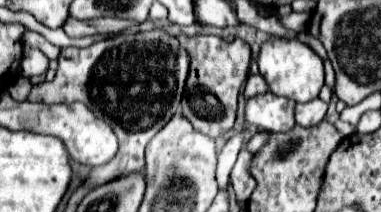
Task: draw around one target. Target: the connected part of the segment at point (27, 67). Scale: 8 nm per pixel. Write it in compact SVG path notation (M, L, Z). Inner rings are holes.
M24 47L22 63L20 63L20 75L30 79L30 77L38 77L38 75L46 73L46 69L48 69L48 57L38 49Z

